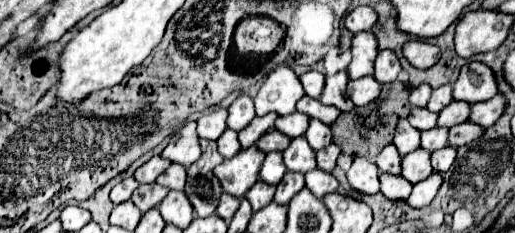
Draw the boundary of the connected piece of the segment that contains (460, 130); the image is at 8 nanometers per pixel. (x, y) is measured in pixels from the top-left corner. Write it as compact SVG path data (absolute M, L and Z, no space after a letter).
M465 120L461 124L455 124L455 126L449 128L449 146L461 148L461 146L477 140L483 132L485 132L485 128L481 128L479 124L475 124L471 120Z

